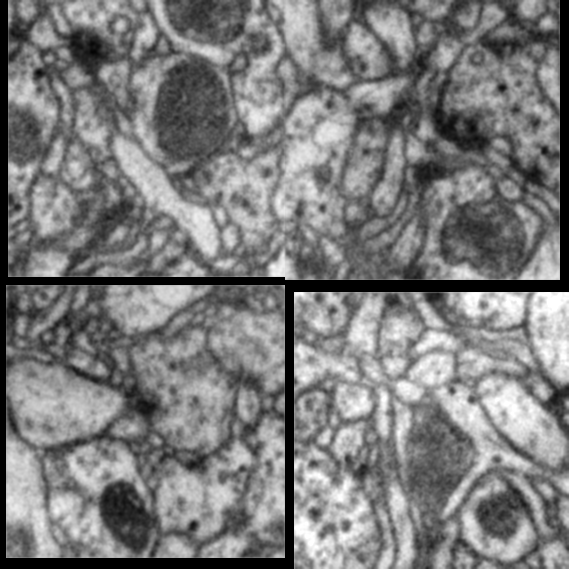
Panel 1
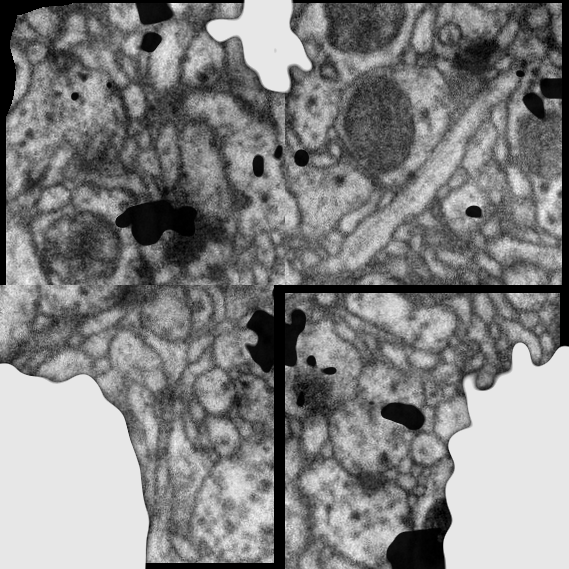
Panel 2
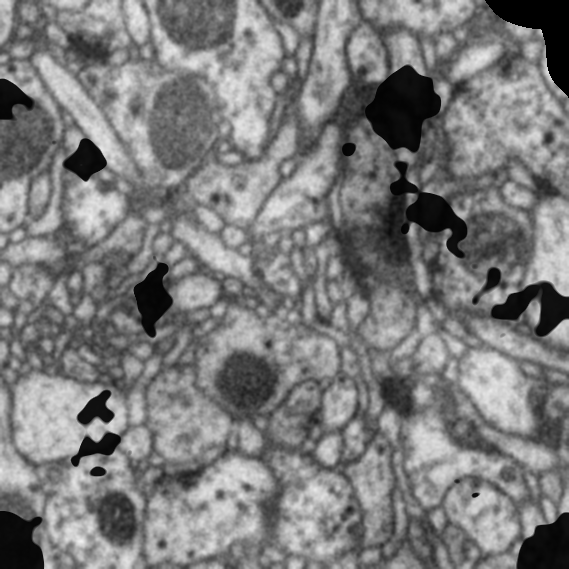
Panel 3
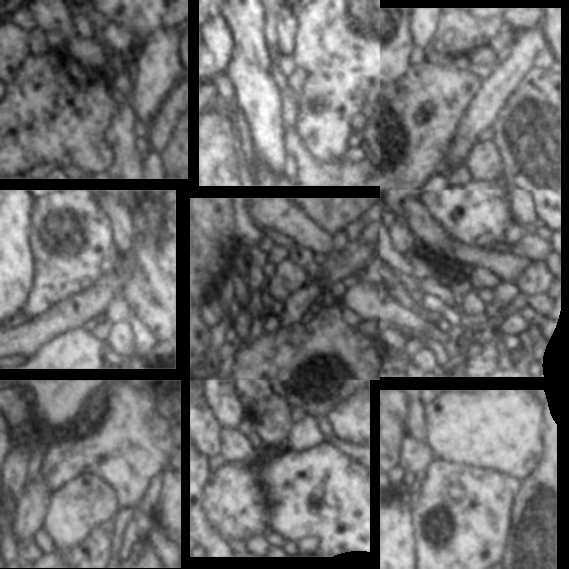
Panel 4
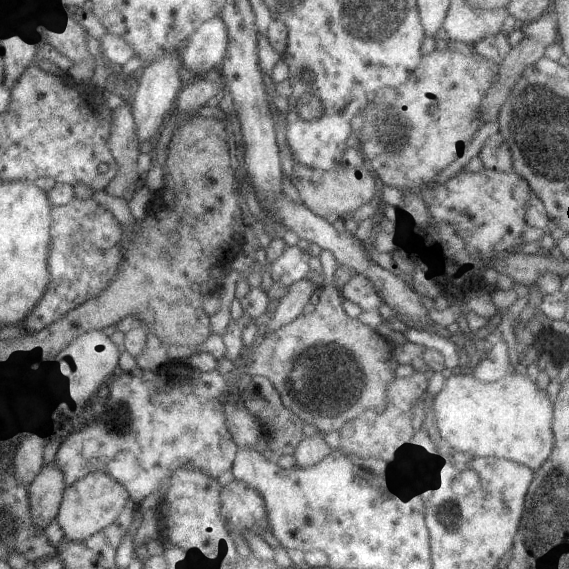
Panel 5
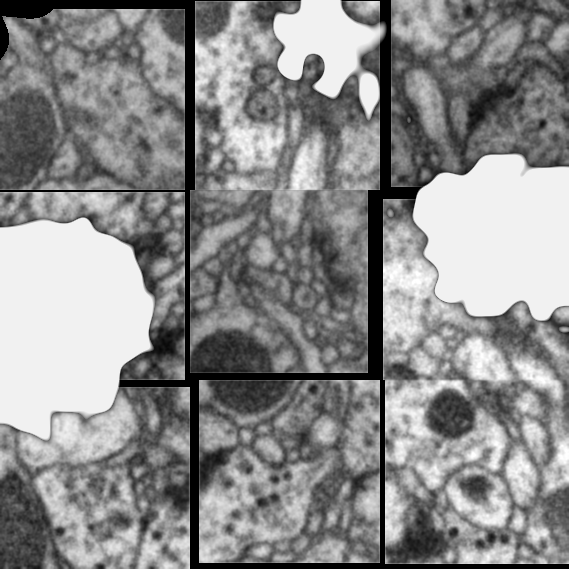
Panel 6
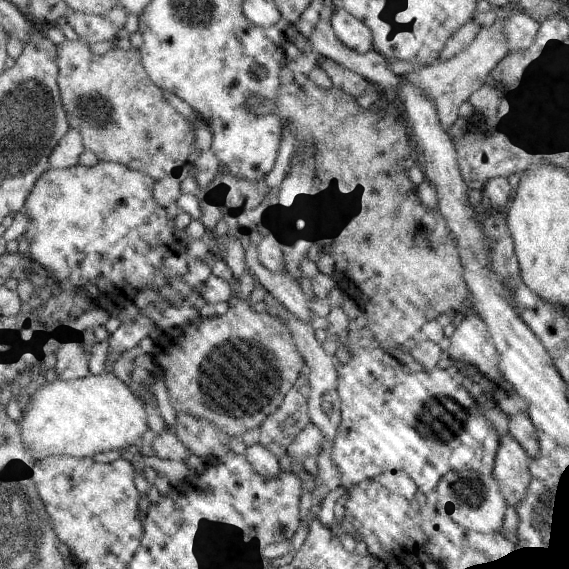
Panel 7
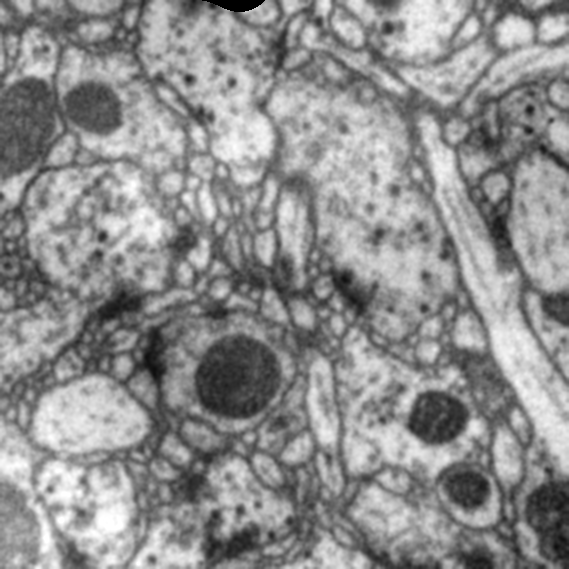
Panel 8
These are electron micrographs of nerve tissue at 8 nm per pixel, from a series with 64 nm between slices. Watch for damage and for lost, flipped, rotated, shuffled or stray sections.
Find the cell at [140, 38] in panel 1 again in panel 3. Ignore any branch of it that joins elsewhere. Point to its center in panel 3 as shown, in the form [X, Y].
[136, 19]

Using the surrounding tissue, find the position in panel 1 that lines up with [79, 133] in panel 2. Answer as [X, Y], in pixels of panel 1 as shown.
[485, 125]

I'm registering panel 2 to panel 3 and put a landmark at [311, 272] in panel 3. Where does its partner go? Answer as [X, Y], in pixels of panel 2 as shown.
[262, 275]

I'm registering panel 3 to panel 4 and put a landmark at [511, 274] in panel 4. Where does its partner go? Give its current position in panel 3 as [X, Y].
[49, 277]

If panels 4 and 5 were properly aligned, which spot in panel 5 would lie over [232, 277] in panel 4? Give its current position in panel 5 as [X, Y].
[232, 270]

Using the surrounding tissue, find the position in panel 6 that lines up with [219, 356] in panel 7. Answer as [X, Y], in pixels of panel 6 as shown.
[207, 349]

